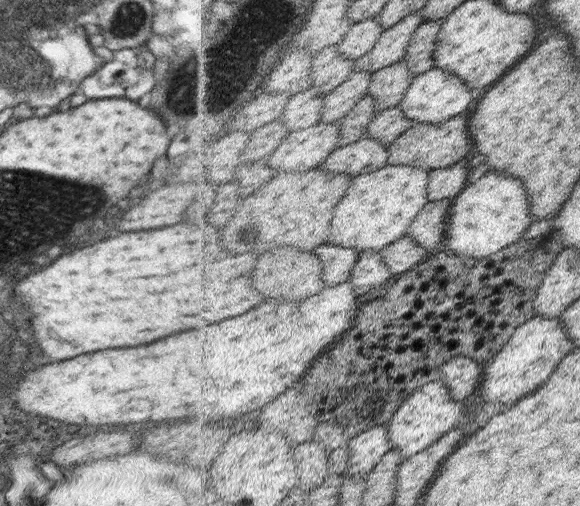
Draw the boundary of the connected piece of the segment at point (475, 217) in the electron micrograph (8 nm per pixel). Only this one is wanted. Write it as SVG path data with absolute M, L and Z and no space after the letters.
M487 172L480 180L466 186L455 198L450 209L449 234L443 247L454 255L464 256L470 262L496 255L524 237L533 223L532 210L527 183L516 179L515 175Z

